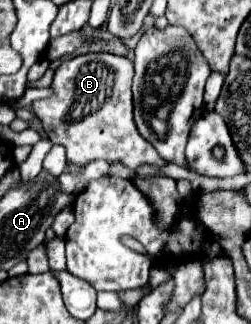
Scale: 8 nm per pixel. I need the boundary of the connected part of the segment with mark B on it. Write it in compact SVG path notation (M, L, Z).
M83 54L65 60L53 76L53 88L55 96L47 100L35 100L31 104L31 110L39 118L45 136L53 144L61 144L67 148L67 162L73 164L89 164L91 160L107 160L107 162L123 162L131 170L139 168L141 164L165 164L155 148L135 130L133 120L133 102L131 102L131 78L133 78L133 64L127 58L113 56L113 54Z

